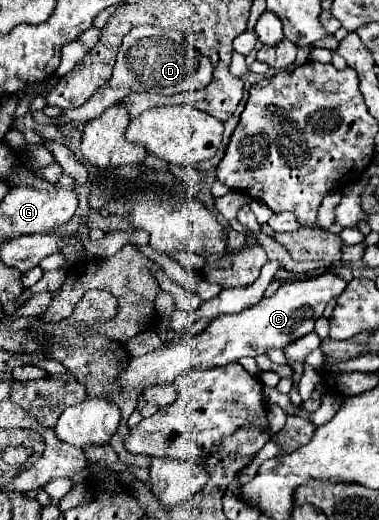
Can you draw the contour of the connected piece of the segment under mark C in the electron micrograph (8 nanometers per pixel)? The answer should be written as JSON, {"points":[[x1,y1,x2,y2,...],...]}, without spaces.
{"points":[[323,273,305,281,287,281,279,287,273,297,263,297,259,305,249,307,237,315,215,317,215,321,195,337,179,339,167,343,157,351,151,351,141,357,133,357,119,377,121,389,145,389,161,383,173,383,179,373,193,369,211,369,217,365,227,365,239,357,257,357,263,355,267,347,279,347,293,343,295,339,313,331,315,321,323,315,327,303,339,297,347,287,347,281,335,273]]}

